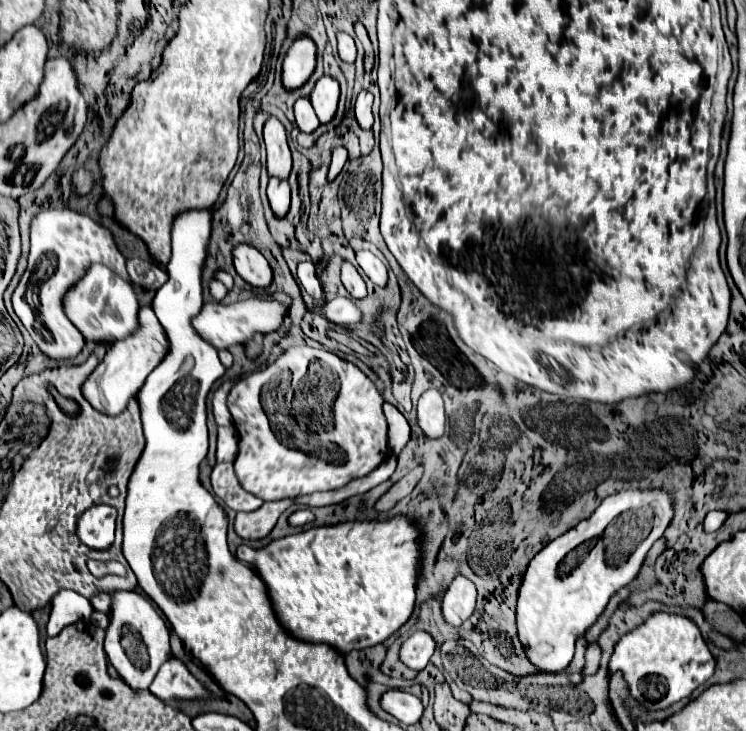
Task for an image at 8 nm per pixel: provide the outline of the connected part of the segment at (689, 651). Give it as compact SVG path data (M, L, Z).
M653 613L643 625L639 625L635 631L629 631L617 645L615 645L615 653L609 661L609 671L621 671L625 681L631 687L631 695L647 709L665 709L685 697L689 697L701 683L705 683L713 671L715 671L715 657L709 651L699 627L695 625L695 621L691 621L689 617L683 615L675 615L675 613Z

